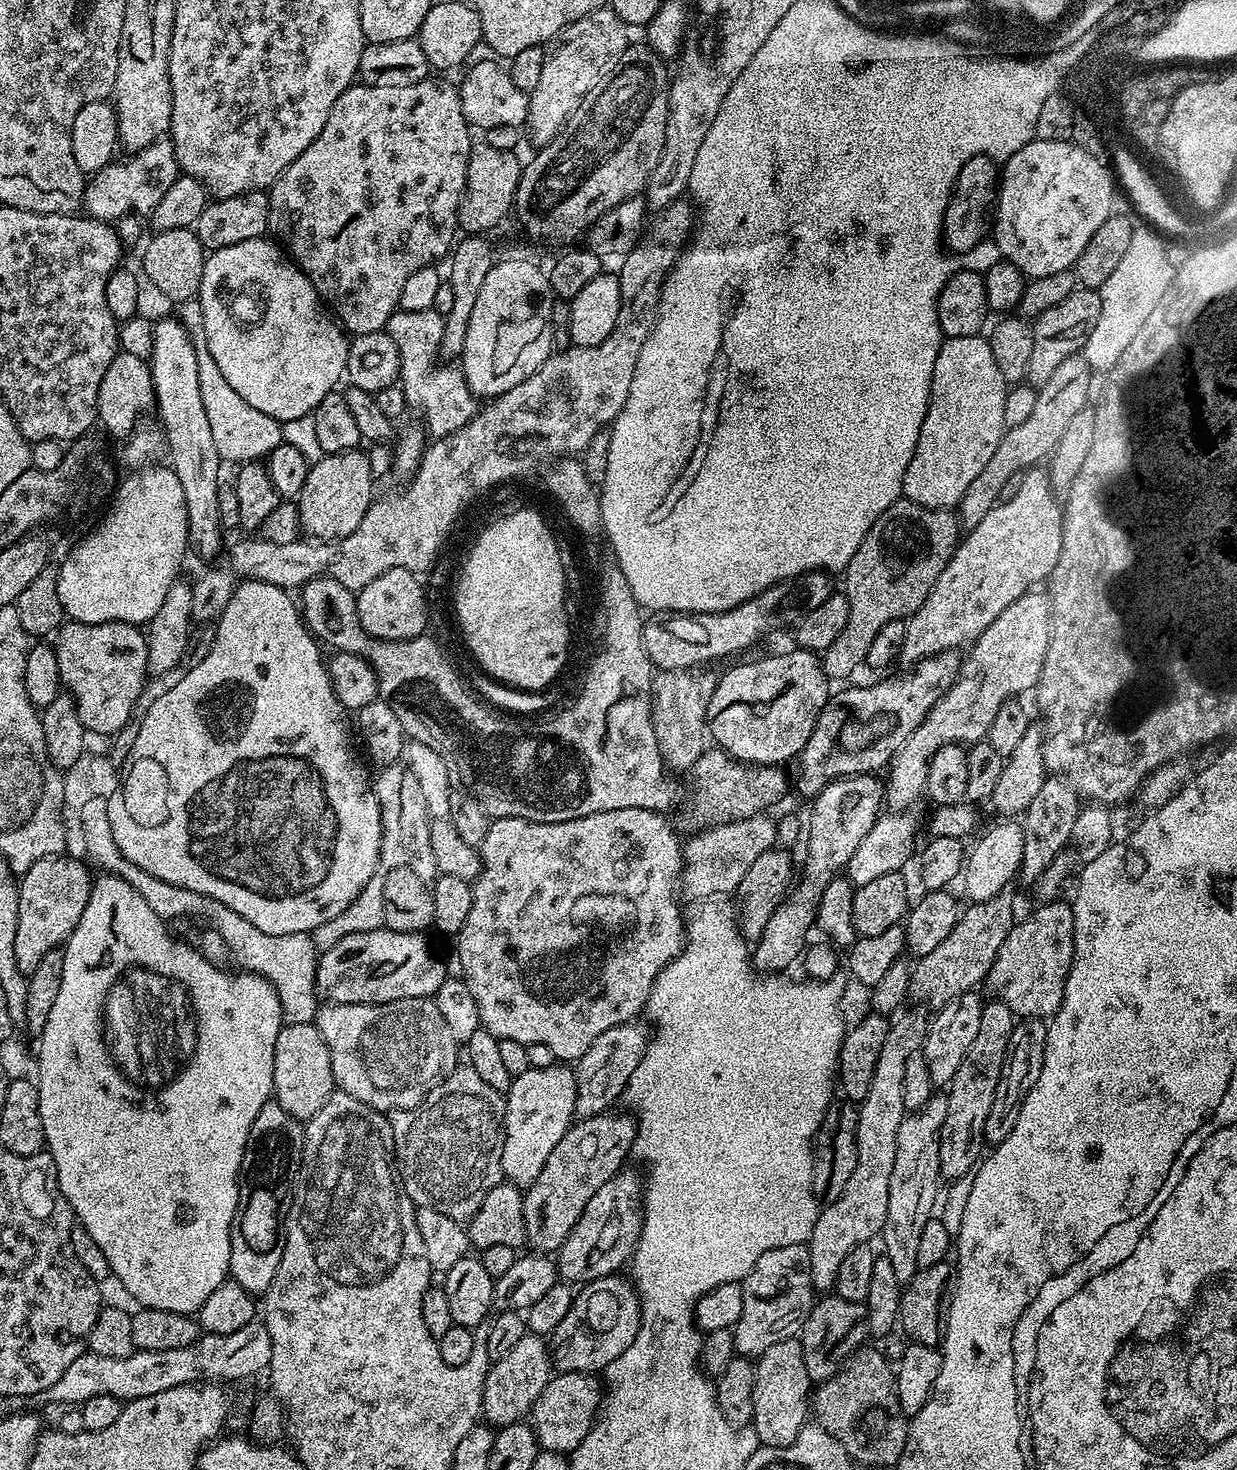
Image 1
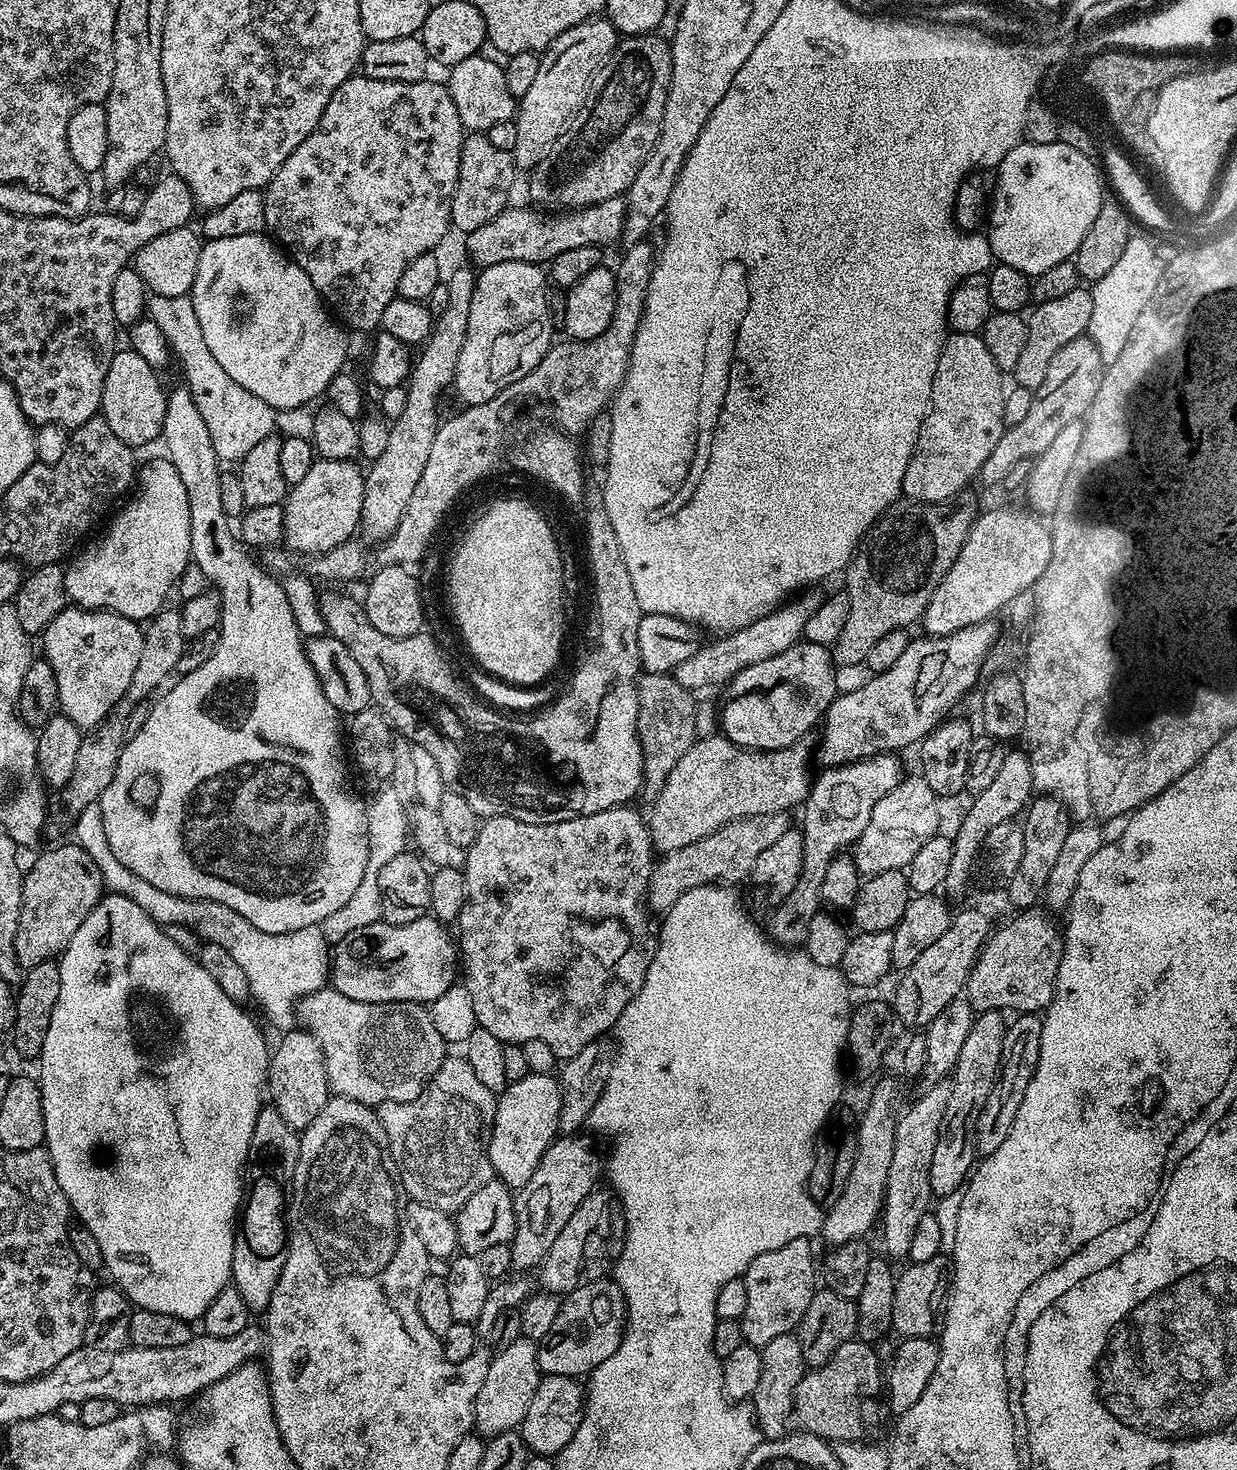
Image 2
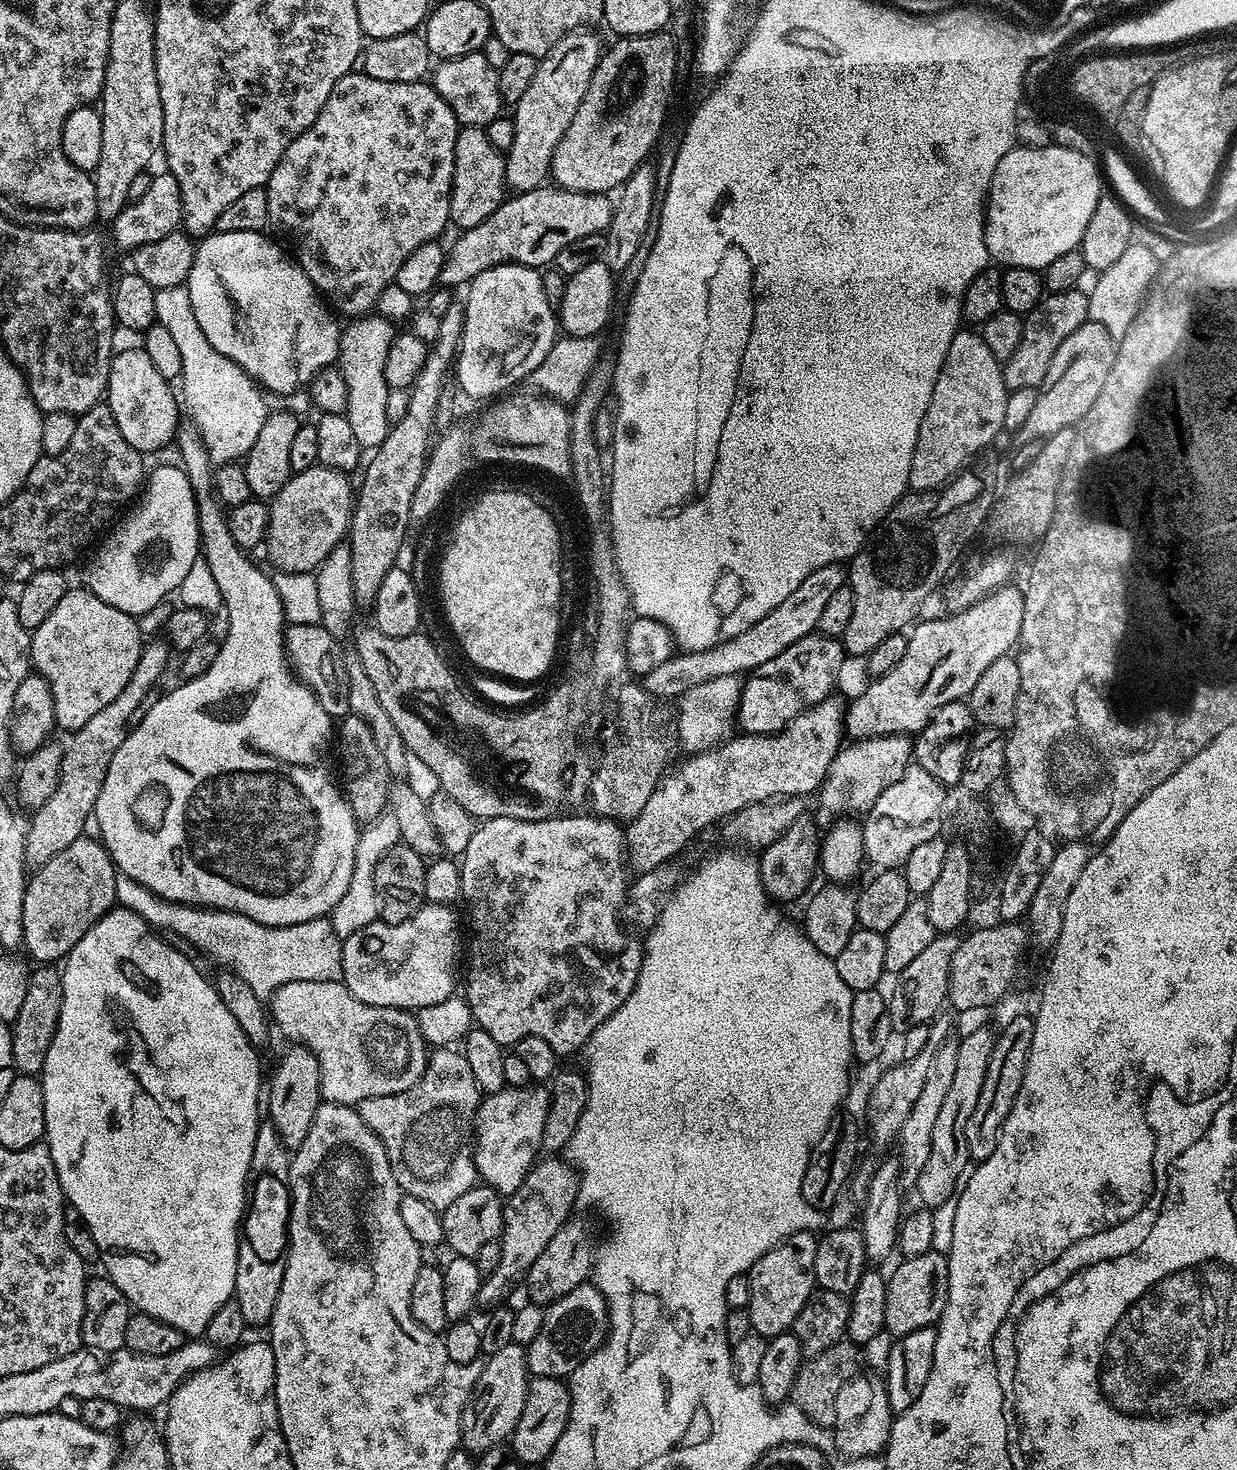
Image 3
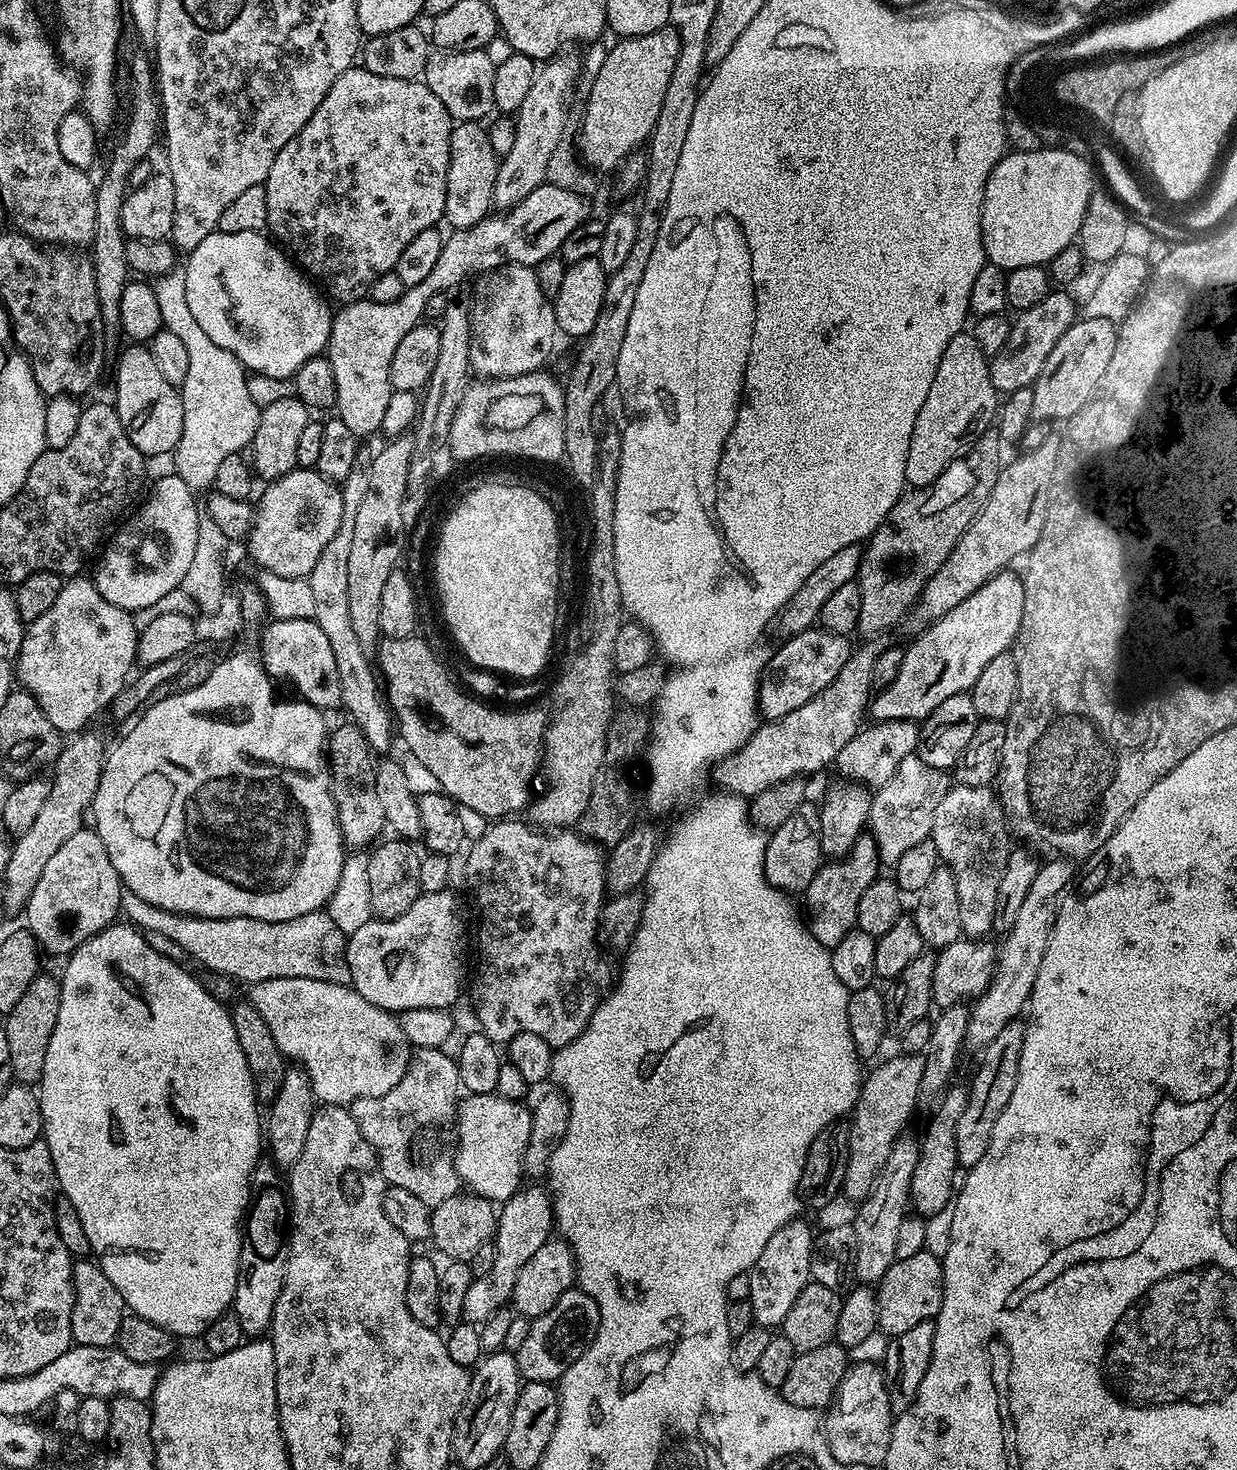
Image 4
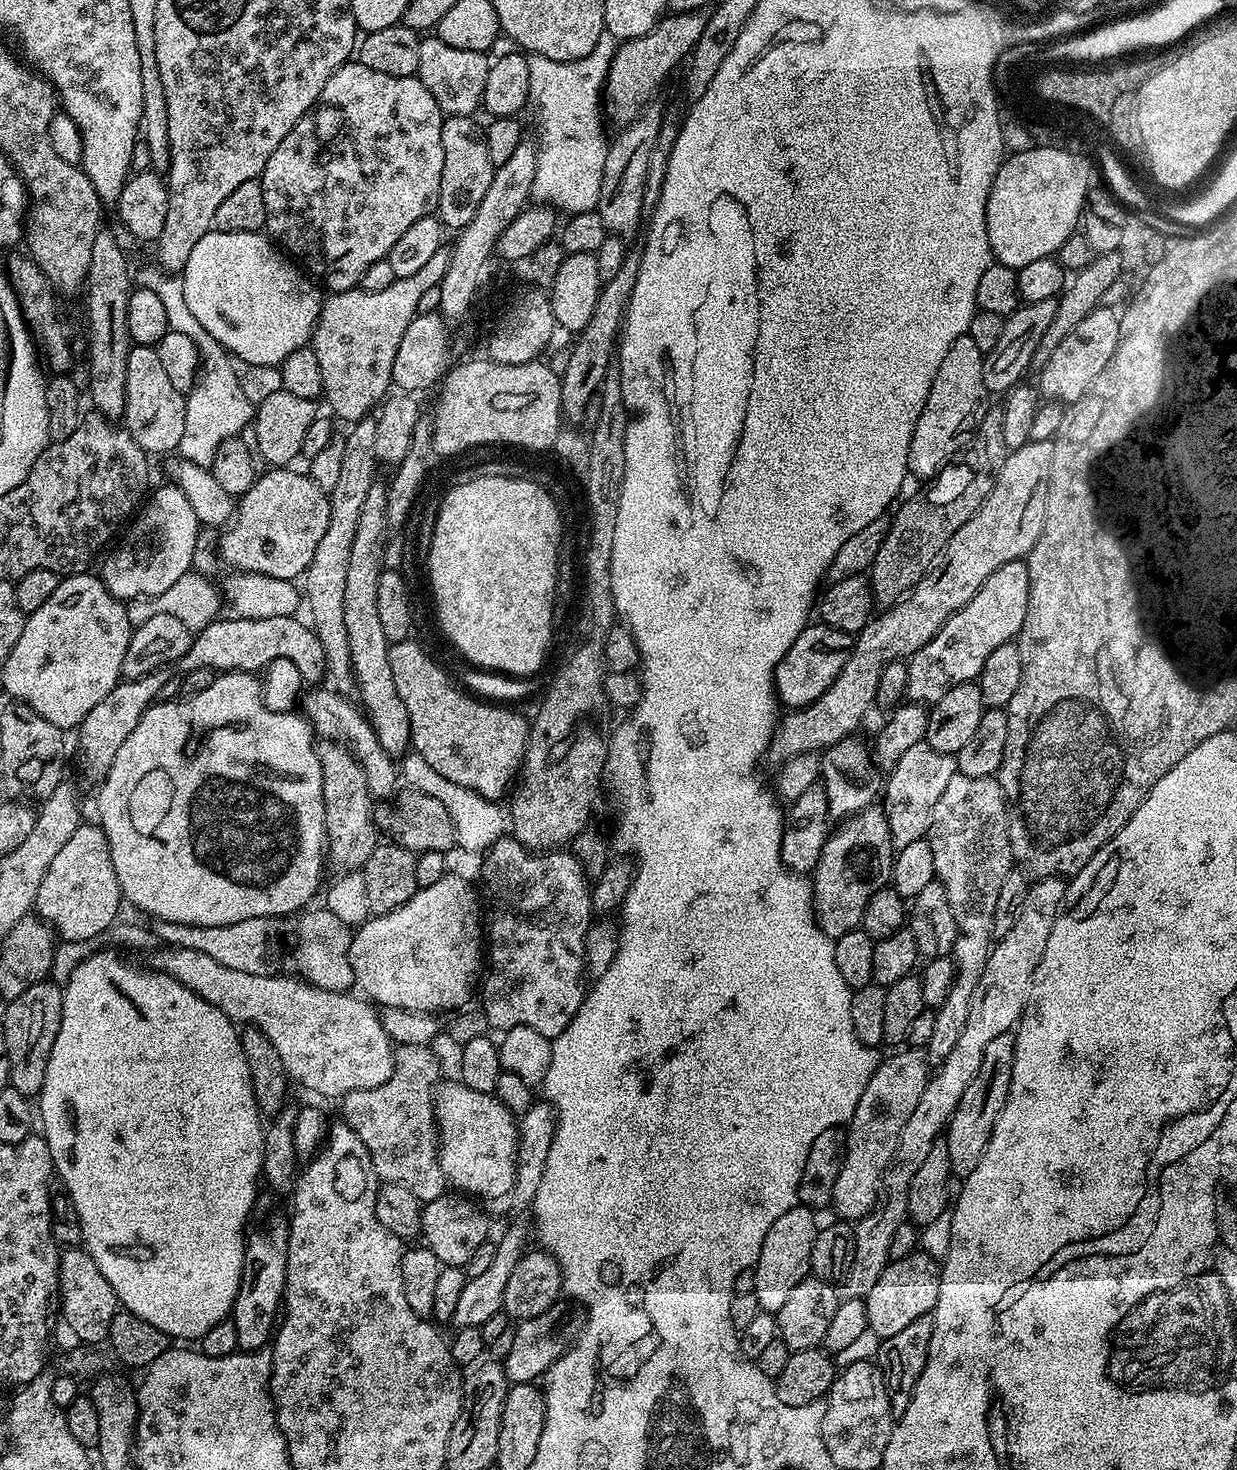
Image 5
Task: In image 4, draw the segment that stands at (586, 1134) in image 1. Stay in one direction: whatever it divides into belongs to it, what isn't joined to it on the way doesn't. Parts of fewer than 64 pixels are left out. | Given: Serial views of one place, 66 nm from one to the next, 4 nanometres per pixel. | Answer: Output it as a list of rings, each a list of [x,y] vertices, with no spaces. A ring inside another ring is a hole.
[[[532,1182],[521,1187],[510,1199],[503,1201],[496,1217],[494,1233],[494,1266],[486,1270],[484,1276],[477,1276],[470,1282],[470,1291],[466,1293],[463,1319],[468,1322],[482,1322],[494,1314],[494,1310],[505,1307],[511,1301],[514,1282],[518,1280],[518,1270],[534,1258],[536,1251],[545,1244],[554,1232],[552,1215],[552,1197],[547,1187]]]

